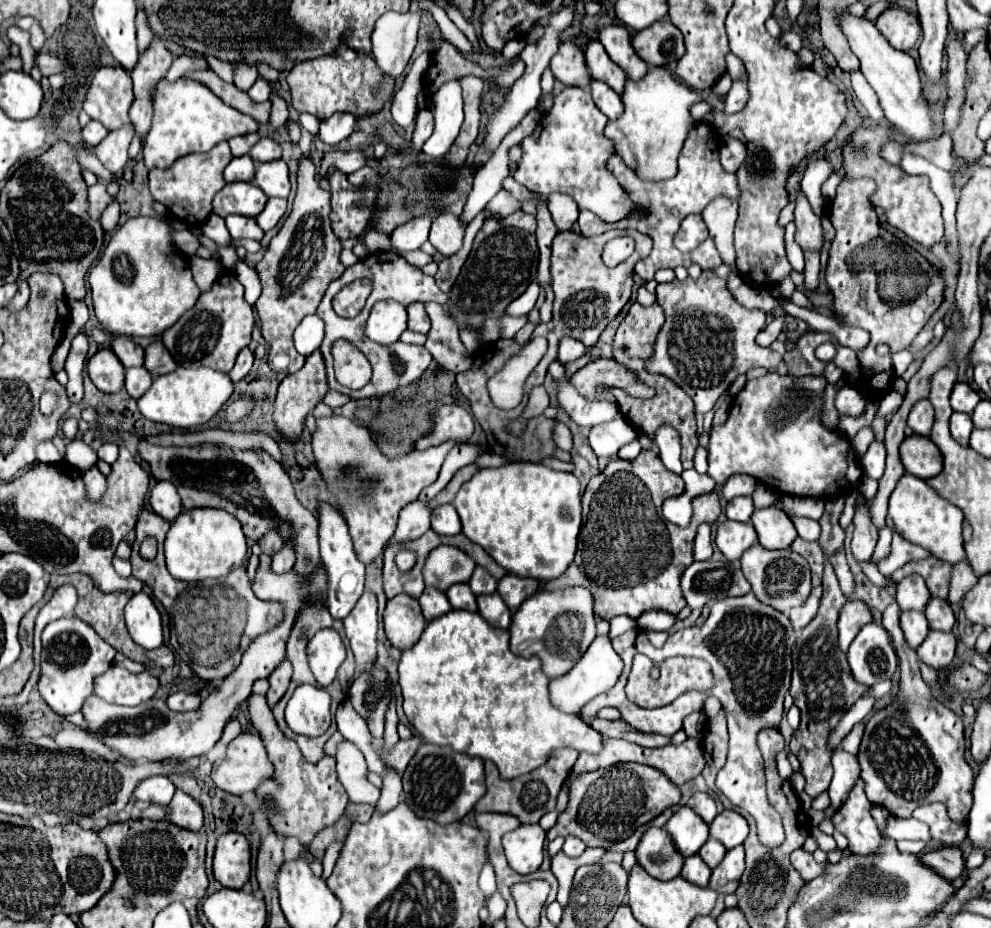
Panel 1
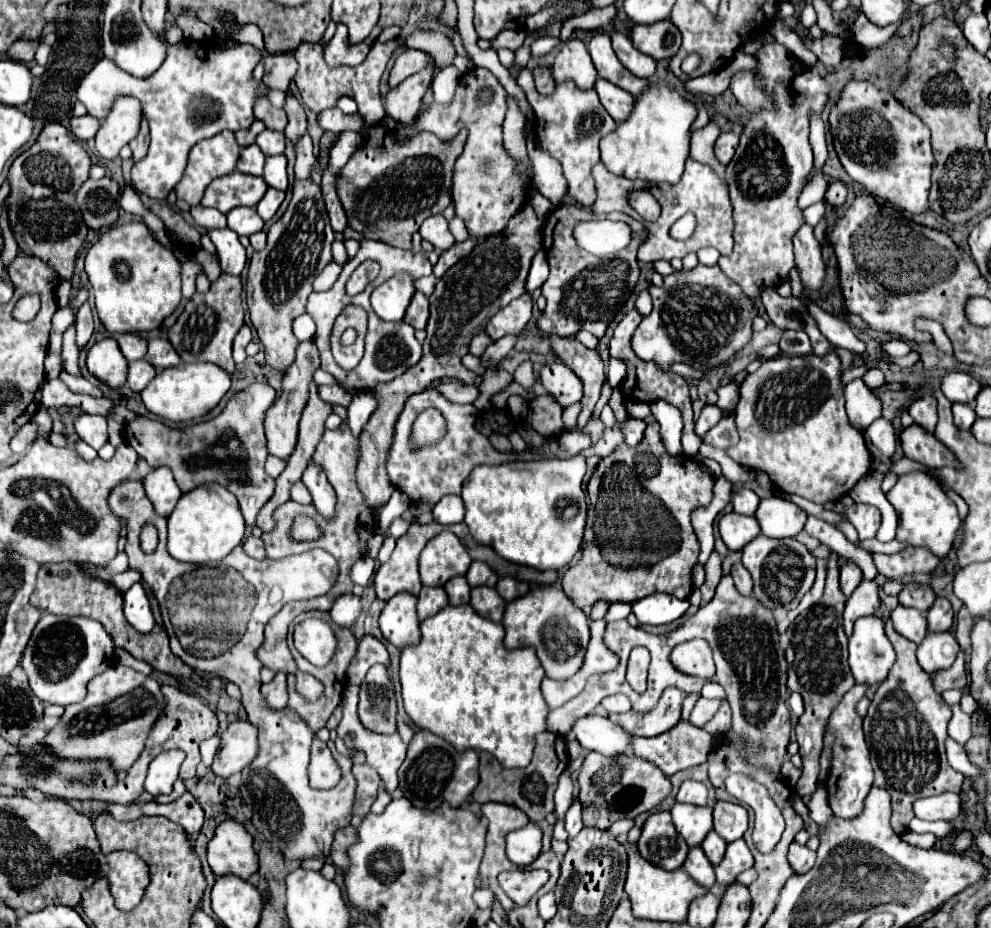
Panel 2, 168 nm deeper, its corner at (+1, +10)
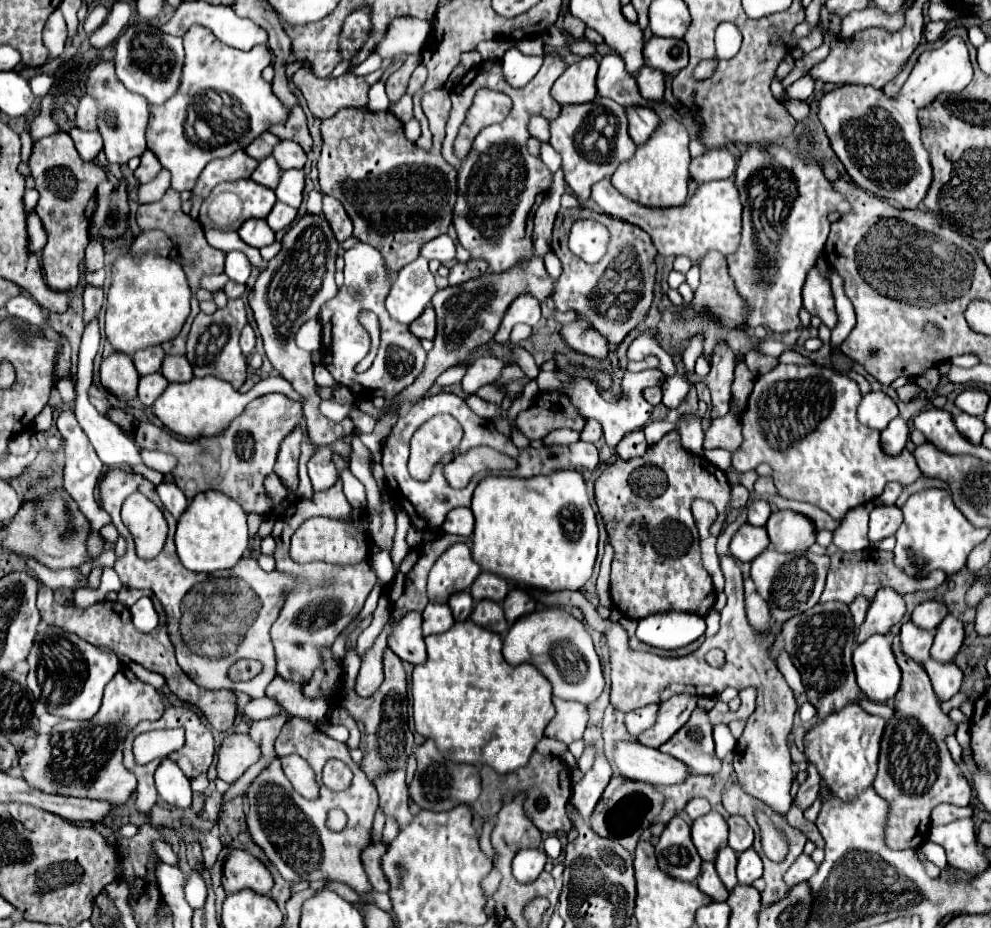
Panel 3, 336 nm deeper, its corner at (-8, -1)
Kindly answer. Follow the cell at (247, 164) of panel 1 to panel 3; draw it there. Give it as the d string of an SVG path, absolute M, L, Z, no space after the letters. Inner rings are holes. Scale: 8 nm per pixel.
M269 156L269 158L265 158L265 160L259 162L259 166L257 166L257 170L253 172L251 178L253 178L257 184L263 184L263 186L275 190L277 184L279 184L279 176L281 176L279 164L275 162L273 156Z

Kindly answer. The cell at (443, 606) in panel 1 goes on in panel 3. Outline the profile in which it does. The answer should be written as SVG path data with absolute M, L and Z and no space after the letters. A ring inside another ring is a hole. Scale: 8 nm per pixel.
M429 604L423 612L423 634L441 634L455 624L451 608L447 604Z

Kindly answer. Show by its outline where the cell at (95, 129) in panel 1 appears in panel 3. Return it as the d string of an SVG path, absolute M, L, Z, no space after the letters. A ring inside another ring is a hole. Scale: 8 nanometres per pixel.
M73 128L73 130L69 132L69 136L73 138L75 148L77 148L79 156L81 156L85 162L95 160L95 156L97 156L97 154L101 152L101 148L103 148L103 140L101 140L99 132L83 132L83 130Z

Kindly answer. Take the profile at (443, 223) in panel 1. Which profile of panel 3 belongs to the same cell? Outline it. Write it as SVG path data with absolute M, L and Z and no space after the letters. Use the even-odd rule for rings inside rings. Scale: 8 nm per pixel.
M447 234L437 236L421 248L421 256L425 260L439 260L441 264L451 262L451 260L455 260L455 244Z

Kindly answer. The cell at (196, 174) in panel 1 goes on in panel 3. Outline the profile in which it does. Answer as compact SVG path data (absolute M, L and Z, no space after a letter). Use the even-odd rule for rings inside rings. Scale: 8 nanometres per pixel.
M237 150L235 154L227 156L227 158L217 158L213 162L209 162L197 182L197 186L193 188L193 196L201 196L207 198L209 192L221 184L221 182L233 182L239 178L251 178L253 170L257 168L257 160L253 160L251 156L247 156L243 150Z

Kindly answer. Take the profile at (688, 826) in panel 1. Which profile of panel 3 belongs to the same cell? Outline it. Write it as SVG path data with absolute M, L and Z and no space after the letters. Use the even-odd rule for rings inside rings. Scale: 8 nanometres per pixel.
M709 812L693 822L691 838L699 856L705 862L715 862L717 852L727 846L727 822L721 814Z

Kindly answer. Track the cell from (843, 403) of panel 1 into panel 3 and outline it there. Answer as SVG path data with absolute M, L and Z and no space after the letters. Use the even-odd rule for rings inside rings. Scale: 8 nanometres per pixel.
M869 392L859 404L861 424L875 430L883 430L897 414L897 404L885 392Z

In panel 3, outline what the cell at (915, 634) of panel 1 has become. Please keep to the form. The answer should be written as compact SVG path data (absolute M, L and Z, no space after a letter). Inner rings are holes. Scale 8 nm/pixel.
M905 622L901 624L899 638L901 638L901 650L905 650L905 656L909 656L911 660L917 660L919 664L929 660L929 650L933 644L933 634L929 630L921 630L913 622Z

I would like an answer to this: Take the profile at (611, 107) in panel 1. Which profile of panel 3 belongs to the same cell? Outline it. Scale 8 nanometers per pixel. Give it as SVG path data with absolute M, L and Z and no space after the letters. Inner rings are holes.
M631 106L627 116L629 116L629 134L637 146L645 144L645 140L649 140L649 136L657 130L661 122L651 108L641 108L641 106L637 108Z

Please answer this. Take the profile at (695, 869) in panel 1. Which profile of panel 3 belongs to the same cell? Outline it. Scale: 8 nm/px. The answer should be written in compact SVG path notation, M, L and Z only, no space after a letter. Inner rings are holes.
M703 862L701 874L697 876L697 886L701 888L701 892L711 896L715 902L725 902L729 896L729 890L723 886L723 882L717 876L715 866L711 862Z

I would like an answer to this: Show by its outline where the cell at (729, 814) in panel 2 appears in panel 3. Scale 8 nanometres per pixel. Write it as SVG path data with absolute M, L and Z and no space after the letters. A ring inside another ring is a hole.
M731 816L729 820L729 846L741 854L753 844L753 830L743 816Z

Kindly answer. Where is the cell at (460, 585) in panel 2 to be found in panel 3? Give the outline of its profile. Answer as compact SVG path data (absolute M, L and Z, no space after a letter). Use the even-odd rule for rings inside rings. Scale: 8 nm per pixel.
M467 590L465 592L455 592L449 598L447 604L449 604L449 608L451 608L451 612L453 612L453 616L455 616L457 622L467 620L469 614L471 614L471 610L473 610L473 598L471 598L471 594Z

